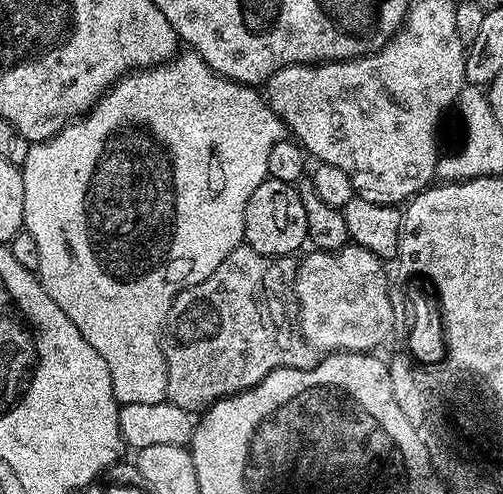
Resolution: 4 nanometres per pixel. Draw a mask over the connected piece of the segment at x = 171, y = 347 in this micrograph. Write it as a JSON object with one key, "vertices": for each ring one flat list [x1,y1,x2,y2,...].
{"vertices":[[242,245,234,249,229,256,223,261,223,265,219,265,219,269,215,269,215,273,211,273,211,277,207,277,207,281,203,281,199,285,195,285,194,287,189,287,185,291,180,291,179,294,175,297,175,301,171,305,171,309,167,314,165,314,165,322,161,325,161,348,163,349,163,353,165,354,165,364,167,365,167,393,169,394,168,402,174,403,175,405,179,405,179,409,183,409,184,411,190,413,201,413,206,409,213,406,214,403,220,401,220,399,225,399,229,395,238,395,241,391,250,391,252,387,255,385,259,385,262,383,265,378,267,378,270,373,273,371,277,371,280,367,294,367,295,369,304,369,305,367,312,367,314,363,318,362,319,355,315,348,307,343,304,337,301,336,300,330,295,326,294,320,291,318,290,312,289,315,285,312,285,291,287,295,287,288,290,286,291,280,297,274,297,263,294,262,290,256,287,255,264,255,263,253,255,253,255,249,251,249,247,245]]}

